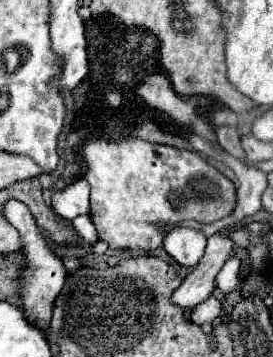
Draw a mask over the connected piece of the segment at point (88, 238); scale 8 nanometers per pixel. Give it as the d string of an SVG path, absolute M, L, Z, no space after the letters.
M78 216L78 218L74 218L72 226L80 234L80 238L84 238L84 242L88 242L88 244L98 242L98 234L96 234L96 228L94 228L90 216Z

